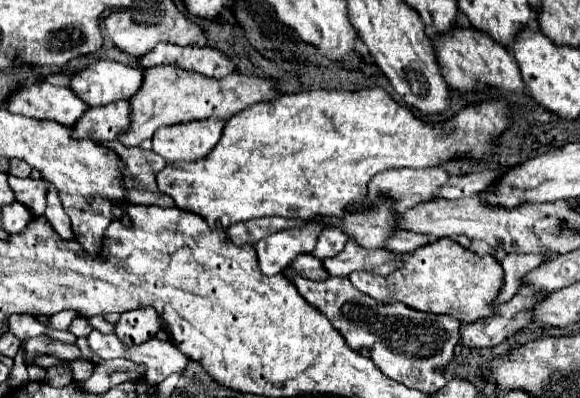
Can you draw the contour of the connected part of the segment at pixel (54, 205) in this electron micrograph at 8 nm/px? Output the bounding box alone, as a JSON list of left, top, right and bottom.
[46,187,74,239]

